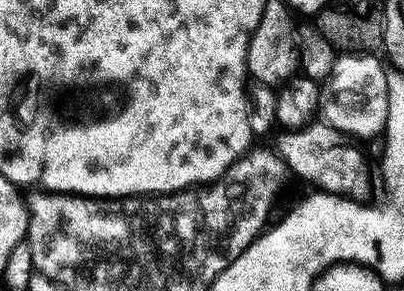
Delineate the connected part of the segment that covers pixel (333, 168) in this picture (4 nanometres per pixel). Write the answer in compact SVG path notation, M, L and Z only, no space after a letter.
M318 120L300 130L279 133L276 152L285 160L287 169L293 175L295 173L306 182L315 182L319 191L361 199L361 194L370 190L370 166L366 163L365 156L354 147L357 145L353 141L342 140L339 146L322 146L322 138L335 137L335 134L336 131L331 126Z

